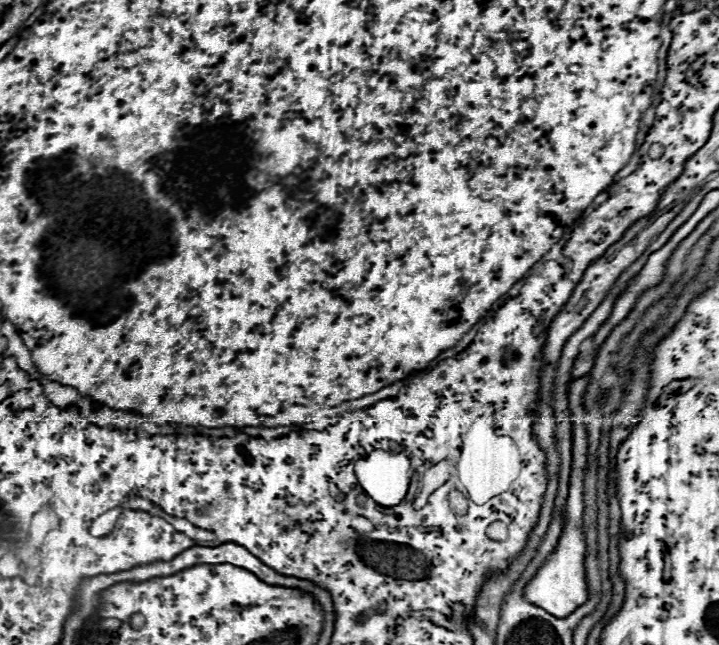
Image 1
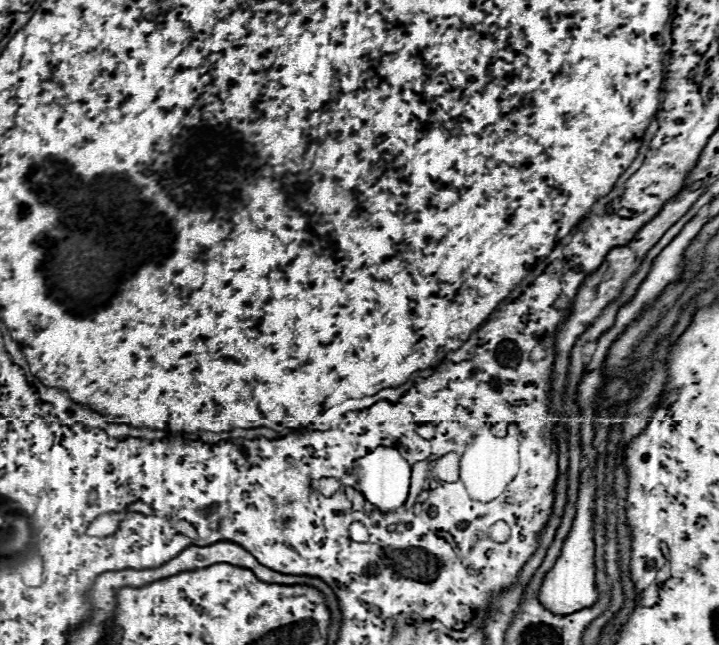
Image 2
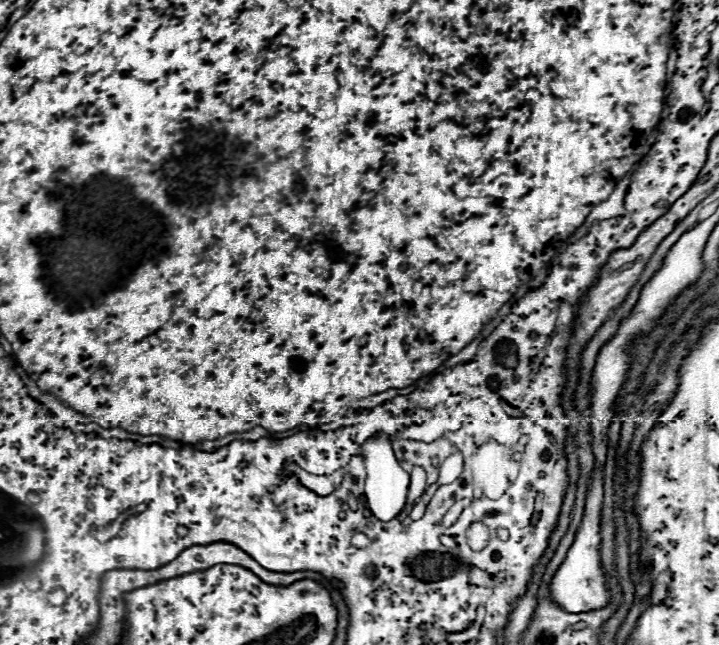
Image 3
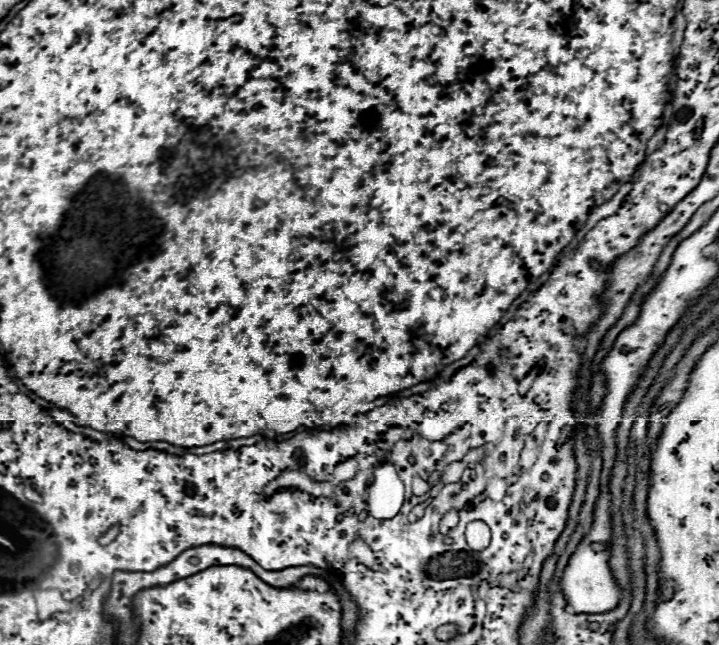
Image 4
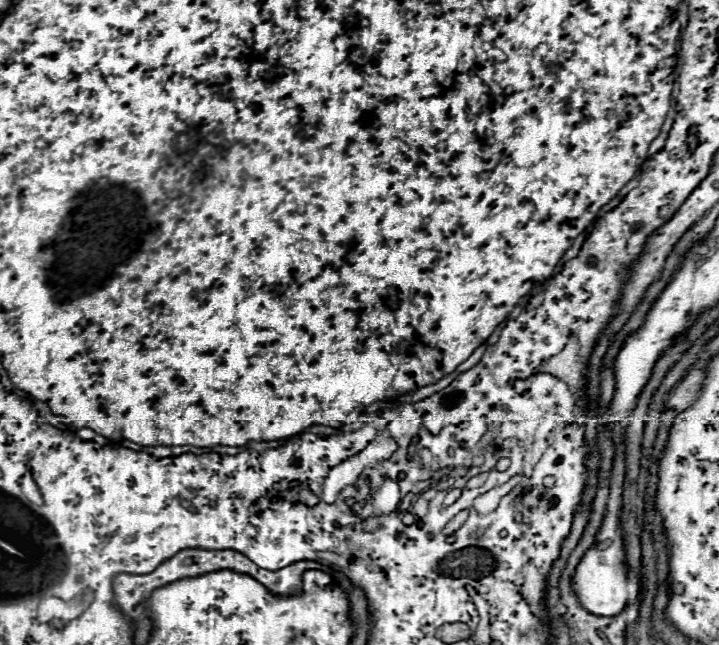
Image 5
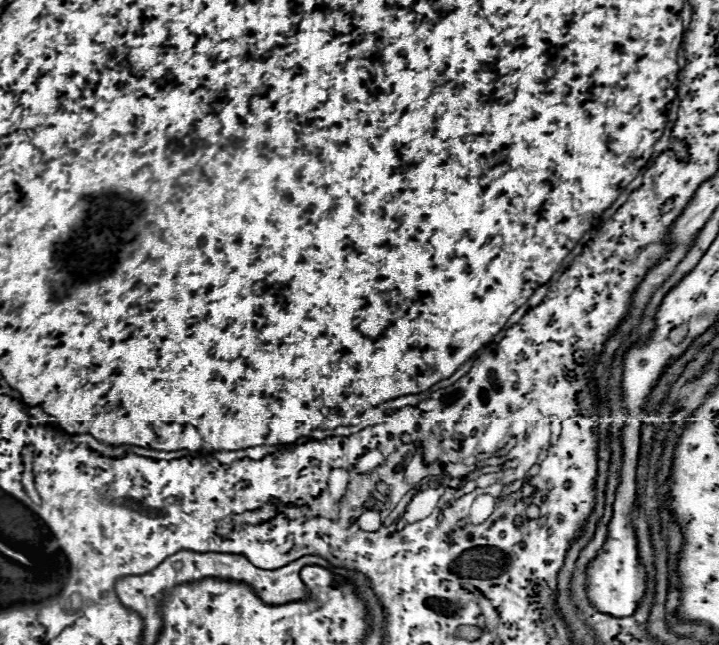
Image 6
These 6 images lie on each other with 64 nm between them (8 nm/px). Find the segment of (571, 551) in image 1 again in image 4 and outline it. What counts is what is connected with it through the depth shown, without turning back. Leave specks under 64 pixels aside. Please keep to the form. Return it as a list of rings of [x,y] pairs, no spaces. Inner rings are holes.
[[[600,500],[600,504],[606,504],[600,516],[596,516],[594,510],[594,522],[586,536],[580,540],[576,552],[570,556],[562,578],[560,578],[560,590],[566,598],[566,604],[572,612],[588,612],[588,614],[598,614],[598,612],[610,612],[618,606],[620,602],[620,588],[616,586],[616,580],[610,572],[608,566],[608,542],[610,542],[610,514],[608,514],[608,502]]]

